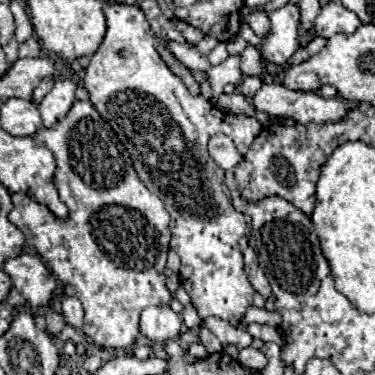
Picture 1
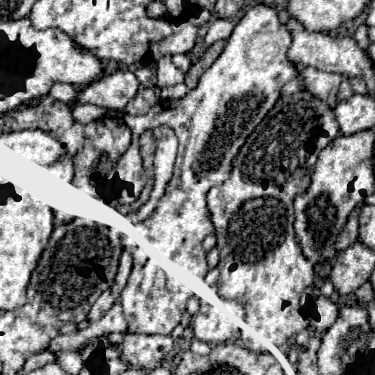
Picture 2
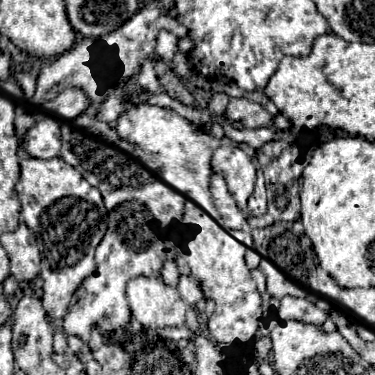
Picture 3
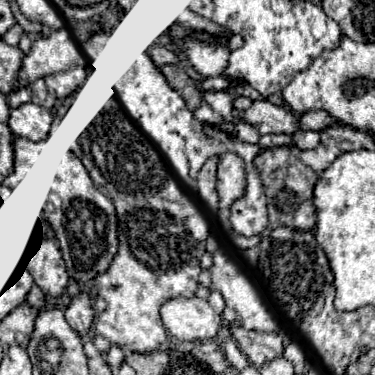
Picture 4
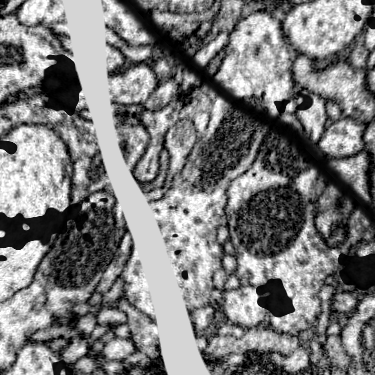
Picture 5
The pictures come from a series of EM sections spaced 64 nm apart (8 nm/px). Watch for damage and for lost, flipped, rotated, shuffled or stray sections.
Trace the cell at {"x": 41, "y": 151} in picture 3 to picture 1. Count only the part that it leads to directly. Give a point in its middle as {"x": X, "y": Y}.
{"x": 19, "y": 117}

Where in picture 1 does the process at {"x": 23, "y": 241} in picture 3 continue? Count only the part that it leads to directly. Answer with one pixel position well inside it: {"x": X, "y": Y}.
{"x": 28, "y": 272}

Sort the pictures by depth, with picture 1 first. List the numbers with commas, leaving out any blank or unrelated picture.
1, 5, 2, 4, 3

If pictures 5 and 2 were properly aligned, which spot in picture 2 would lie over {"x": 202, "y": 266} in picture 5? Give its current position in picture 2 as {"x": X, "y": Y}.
{"x": 175, "y": 293}

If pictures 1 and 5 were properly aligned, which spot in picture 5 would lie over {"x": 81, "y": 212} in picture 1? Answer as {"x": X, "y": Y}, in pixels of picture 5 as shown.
{"x": 313, "y": 198}

